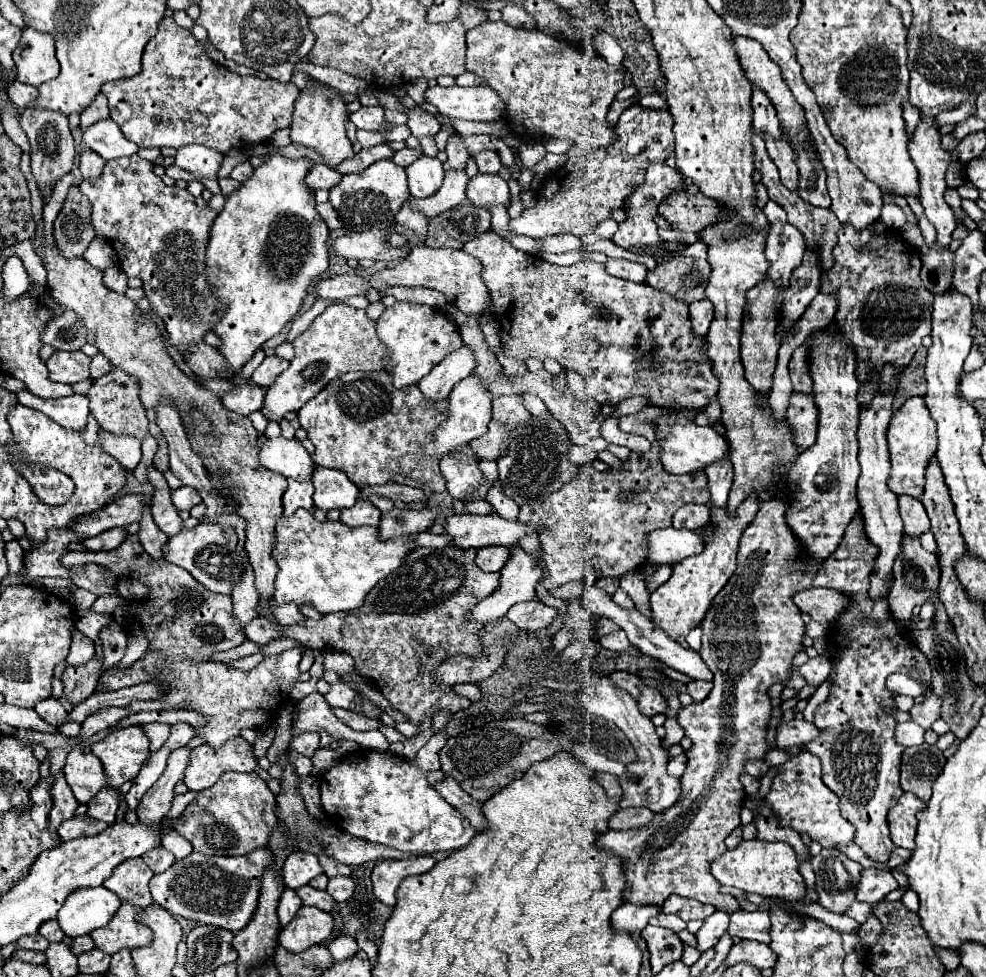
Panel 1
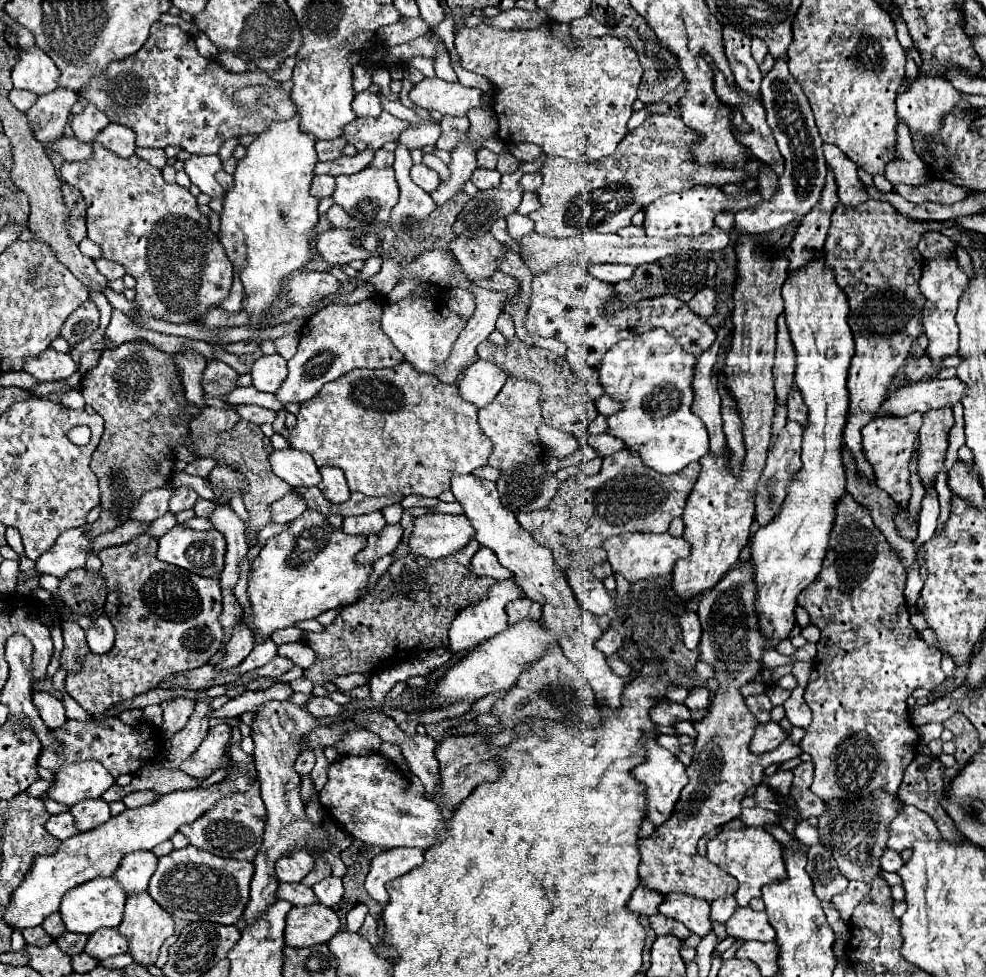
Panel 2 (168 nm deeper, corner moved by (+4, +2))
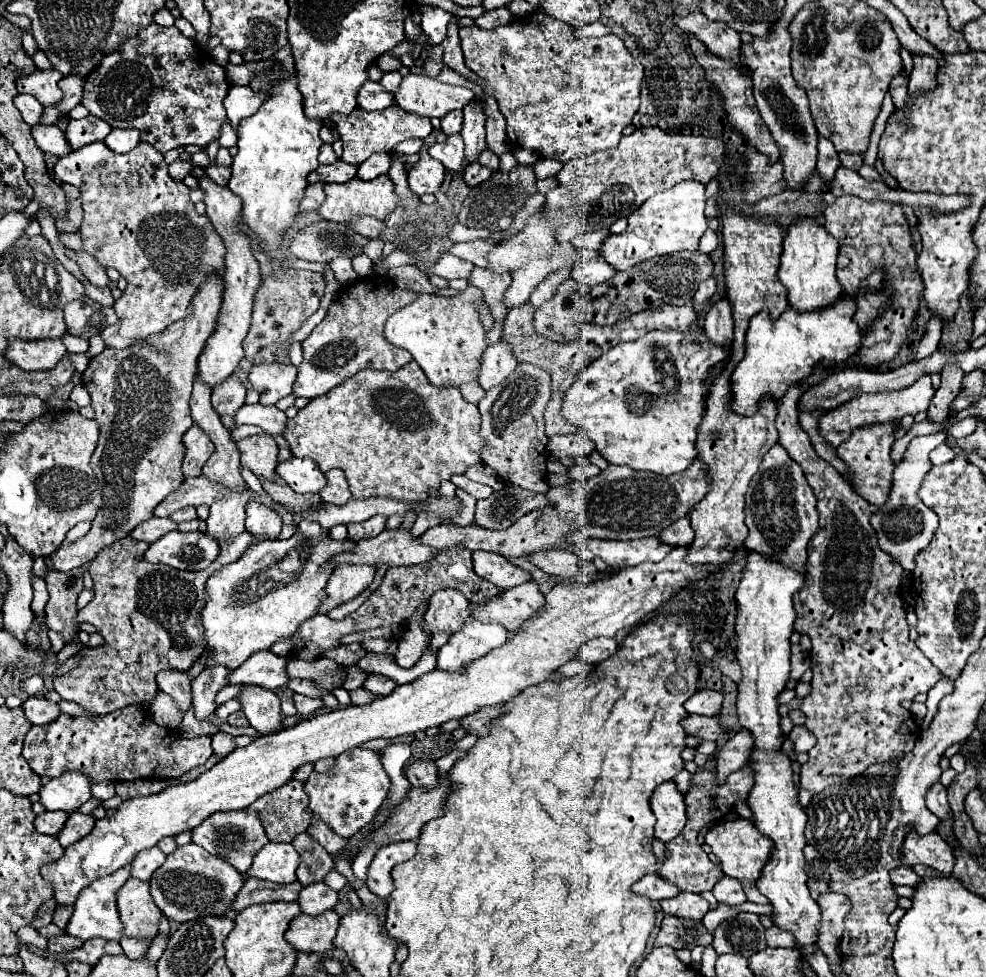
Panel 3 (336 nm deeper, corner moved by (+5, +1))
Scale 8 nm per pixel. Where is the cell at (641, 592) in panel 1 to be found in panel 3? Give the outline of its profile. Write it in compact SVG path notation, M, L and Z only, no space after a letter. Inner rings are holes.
M656 536L642 540L586 540L584 546L598 558L602 558L610 568L636 566L640 562L660 562L674 546L660 542Z

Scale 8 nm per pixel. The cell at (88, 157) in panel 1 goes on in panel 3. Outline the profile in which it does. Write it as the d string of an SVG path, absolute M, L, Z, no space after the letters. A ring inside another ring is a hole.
M34 126L32 136L34 136L38 148L46 154L66 156L72 152L70 142L66 140L66 134L58 126Z

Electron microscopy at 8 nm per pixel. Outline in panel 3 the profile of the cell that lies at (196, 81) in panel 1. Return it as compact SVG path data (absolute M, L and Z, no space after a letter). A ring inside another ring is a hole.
M152 22L146 28L138 30L136 38L130 38L116 52L108 54L94 72L86 78L82 104L90 114L106 120L112 128L138 128L142 132L140 140L158 148L158 152L168 152L178 146L194 144L206 148L210 142L220 138L220 130L226 122L226 110L222 100L228 94L228 80L224 68L216 62L210 62L210 56L194 44L192 38L186 38L176 26L164 28Z

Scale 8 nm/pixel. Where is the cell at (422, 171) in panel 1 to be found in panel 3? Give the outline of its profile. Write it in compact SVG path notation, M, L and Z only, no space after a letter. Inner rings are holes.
M422 154L420 160L408 172L410 190L418 196L428 192L434 194L442 186L442 180L444 180L444 166L430 154Z

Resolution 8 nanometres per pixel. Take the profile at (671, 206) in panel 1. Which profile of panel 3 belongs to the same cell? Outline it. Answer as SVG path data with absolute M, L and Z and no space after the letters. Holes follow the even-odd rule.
M694 180L690 182L682 182L672 186L666 192L654 194L650 196L638 210L634 210L634 214L628 216L628 228L622 234L612 234L604 244L602 244L602 256L608 264L612 264L616 270L630 270L632 266L636 266L638 262L650 260L654 256L662 256L662 254L672 254L672 252L680 252L680 250L698 250L698 240L702 238L706 232L706 196L704 196L706 186L698 184Z

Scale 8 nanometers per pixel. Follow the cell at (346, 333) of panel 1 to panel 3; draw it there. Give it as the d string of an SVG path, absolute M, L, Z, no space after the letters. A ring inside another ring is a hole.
M380 276L378 282L362 280L342 288L340 296L328 308L326 318L302 342L304 360L298 366L298 376L292 394L296 398L300 396L316 398L364 368L394 372L406 366L412 360L412 356L410 352L392 346L384 338L384 322L390 314L404 308L404 304L414 302L416 296L418 296L416 292L402 290L390 278L380 278Z

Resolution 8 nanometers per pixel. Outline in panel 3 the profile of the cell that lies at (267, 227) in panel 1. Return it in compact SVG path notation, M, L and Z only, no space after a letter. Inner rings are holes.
M254 78L250 82L252 90L268 90L270 98L262 102L260 110L252 114L250 118L244 118L238 128L238 154L232 162L232 178L228 188L242 198L242 222L260 238L260 250L270 256L272 262L284 262L284 234L286 230L298 220L300 214L300 202L304 200L304 192L308 186L306 176L318 168L318 152L322 146L322 140L318 136L318 130L322 128L320 120L310 120L304 116L302 108L302 94L298 92L296 80L286 78L272 86L264 84L260 78Z

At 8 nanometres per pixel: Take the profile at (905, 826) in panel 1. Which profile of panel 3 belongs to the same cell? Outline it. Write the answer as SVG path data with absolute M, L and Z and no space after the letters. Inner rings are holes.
M912 824L906 830L908 830L908 834L902 842L902 862L904 864L908 864L908 866L924 864L942 874L952 872L952 866L954 866L952 848L938 832L918 836L918 832L914 832Z

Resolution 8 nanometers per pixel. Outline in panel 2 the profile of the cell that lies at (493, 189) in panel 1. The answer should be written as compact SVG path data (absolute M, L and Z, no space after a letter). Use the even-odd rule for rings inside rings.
M475 169L471 175L471 181L477 189L489 189L489 187L499 185L501 173L493 171L493 169Z

